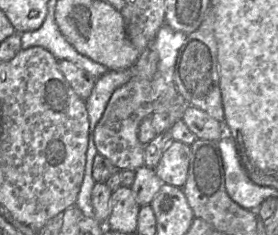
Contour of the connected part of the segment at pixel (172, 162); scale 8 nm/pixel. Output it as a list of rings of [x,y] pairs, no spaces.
[[[173,140],[154,169],[163,183],[183,188],[189,169],[190,146]]]

